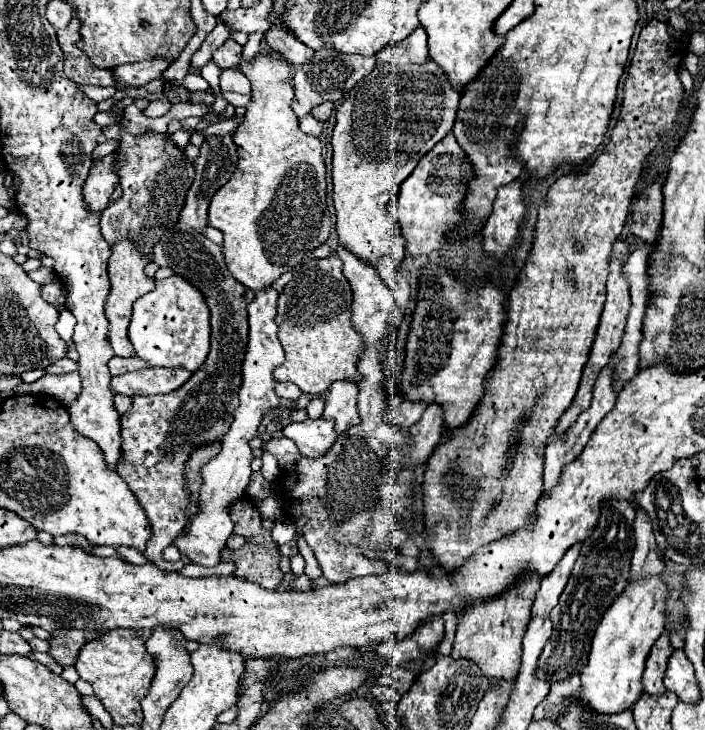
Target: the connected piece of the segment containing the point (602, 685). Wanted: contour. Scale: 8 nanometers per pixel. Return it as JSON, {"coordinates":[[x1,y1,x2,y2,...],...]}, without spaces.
{"coordinates":[[662,576,628,582,624,594,604,612,592,640,588,664,582,670,582,686,576,698,596,714,620,714,632,710,642,694,642,672,654,642,664,632,666,584]]}

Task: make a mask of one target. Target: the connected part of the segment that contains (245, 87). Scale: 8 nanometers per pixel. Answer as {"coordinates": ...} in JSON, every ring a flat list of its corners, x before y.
{"coordinates":[[228,68,220,74,220,88,222,92,238,92,238,94,250,94,250,82,244,78,244,74,236,72,234,68]]}

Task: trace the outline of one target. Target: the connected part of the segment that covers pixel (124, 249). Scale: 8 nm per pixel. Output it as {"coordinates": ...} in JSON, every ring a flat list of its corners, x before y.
{"coordinates":[[116,242,116,248,112,248,112,256,108,260,108,276,110,276,110,284,112,284,110,294,106,298,106,306,104,306,106,318,110,322,108,342,114,350,114,354,122,356,122,358,136,356,136,352,128,340,128,324,132,318,132,306,140,296,154,290,154,280,144,274,146,264,148,262,144,262,144,258,140,258,140,254,136,254,136,246,132,246,132,242]]}

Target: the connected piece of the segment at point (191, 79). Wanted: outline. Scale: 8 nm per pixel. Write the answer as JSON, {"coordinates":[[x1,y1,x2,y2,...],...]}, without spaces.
{"coordinates":[[188,74,186,78,184,78,184,82,182,82,182,86,186,88,186,90,190,90,190,92,196,92,196,90,210,90,210,84,202,78,202,76,198,76,198,74]]}

